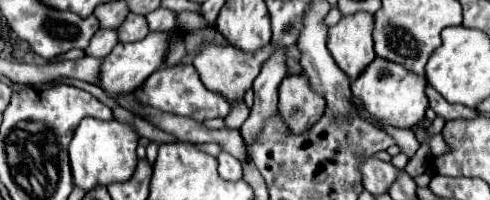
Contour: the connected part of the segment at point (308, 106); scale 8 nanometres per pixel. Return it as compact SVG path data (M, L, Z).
M289 75L279 85L279 115L291 133L305 133L325 113L323 95L309 89L305 75Z

